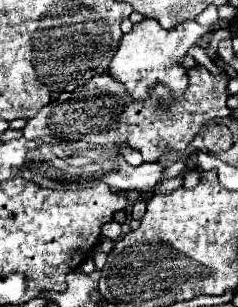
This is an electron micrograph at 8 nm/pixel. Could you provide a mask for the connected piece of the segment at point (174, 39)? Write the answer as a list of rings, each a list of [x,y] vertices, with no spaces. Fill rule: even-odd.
[[[141,20],[139,24],[133,24],[133,30],[129,34],[121,36],[119,48],[113,56],[107,72],[125,86],[125,90],[133,102],[147,100],[151,96],[151,88],[155,84],[165,86],[165,80],[167,80],[167,88],[171,90],[171,94],[179,96],[187,88],[187,70],[181,64],[183,56],[187,54],[187,50],[193,44],[197,44],[197,40],[203,34],[213,29],[217,29],[217,27],[199,26],[195,20],[181,22],[179,26],[173,26],[171,30],[163,28],[157,20]],[[165,64],[167,64],[167,72],[165,72]]]

